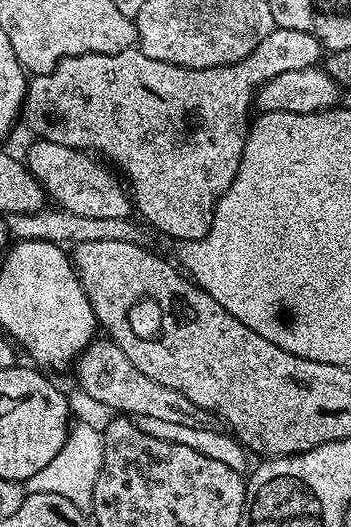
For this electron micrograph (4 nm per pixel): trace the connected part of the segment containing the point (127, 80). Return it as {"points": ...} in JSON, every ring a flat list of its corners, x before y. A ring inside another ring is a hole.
{"points":[[276,26,249,56,217,68,185,68,165,60,153,60,138,48,116,54,62,58,52,70,34,75,28,81,21,118,39,138,65,144,65,148,98,152,110,160,129,183,134,209,148,227,151,225,179,242,196,242,209,232,215,205,235,179,241,164,256,90,273,80,273,76,281,76,281,72,319,66,324,54,323,45,309,32]]}

